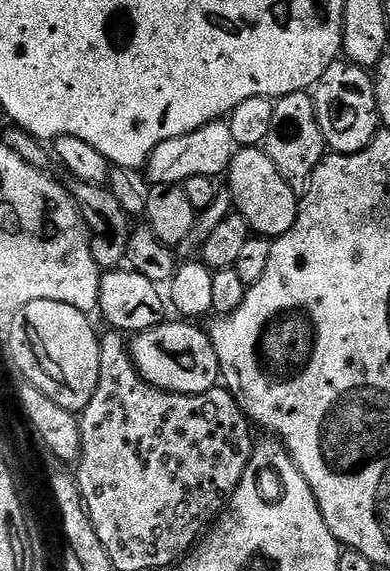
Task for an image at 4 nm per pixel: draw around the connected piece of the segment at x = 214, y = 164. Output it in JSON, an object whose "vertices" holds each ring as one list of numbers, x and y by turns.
{"vertices":[[225,120,210,122,193,132,185,132,185,136,173,136,173,140,157,144,147,161,145,175,151,186,182,186,185,180,193,180,193,176,218,179,231,167,236,149,229,124]]}

